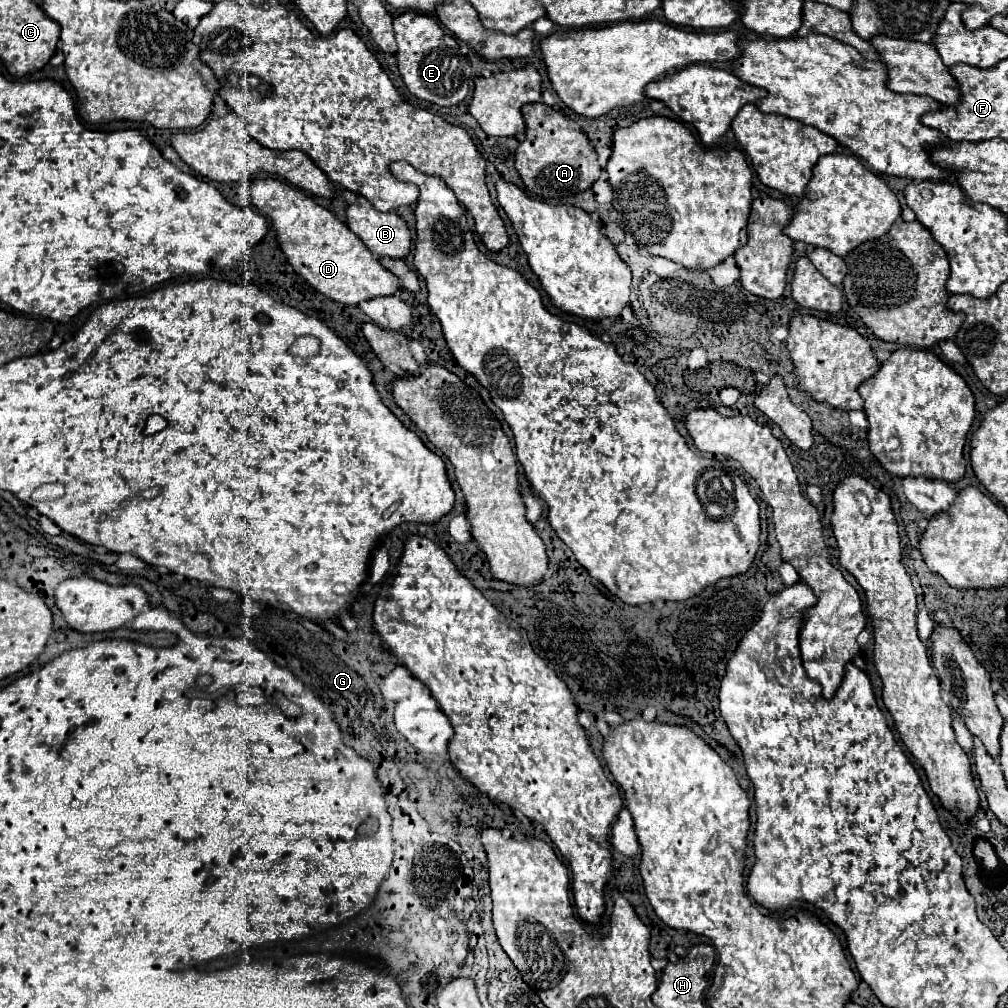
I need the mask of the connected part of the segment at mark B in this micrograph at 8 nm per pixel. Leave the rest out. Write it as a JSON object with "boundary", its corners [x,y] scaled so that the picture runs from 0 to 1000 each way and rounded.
{"boundary":[[[360,194],[344,206],[344,224],[352,230],[368,252],[380,256],[402,256],[408,250],[408,228],[392,210],[376,210]]]}

